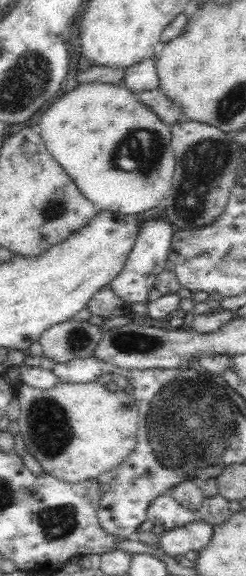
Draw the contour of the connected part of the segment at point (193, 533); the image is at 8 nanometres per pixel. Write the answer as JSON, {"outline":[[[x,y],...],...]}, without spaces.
{"outline":[[[194,521],[182,527],[157,535],[159,548],[170,556],[180,556],[188,551],[200,551],[208,545],[213,534],[214,525],[205,521]]]}

